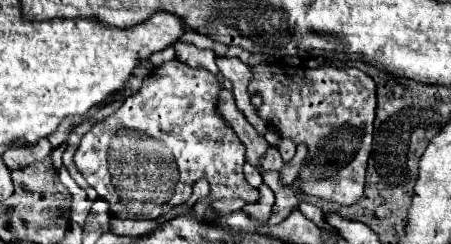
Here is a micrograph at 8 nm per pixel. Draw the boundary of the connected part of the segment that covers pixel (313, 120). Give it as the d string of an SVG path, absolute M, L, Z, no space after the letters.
M284 63L276 65L260 65L252 67L254 79L250 83L250 93L260 93L264 103L258 107L262 119L272 123L282 137L292 139L294 143L308 145L308 163L298 173L300 191L308 195L322 197L326 201L336 201L342 205L352 205L362 197L364 189L364 173L366 163L372 151L372 133L374 133L374 113L376 113L376 83L364 71L356 67L330 67L320 65L316 69L310 67L292 67Z

